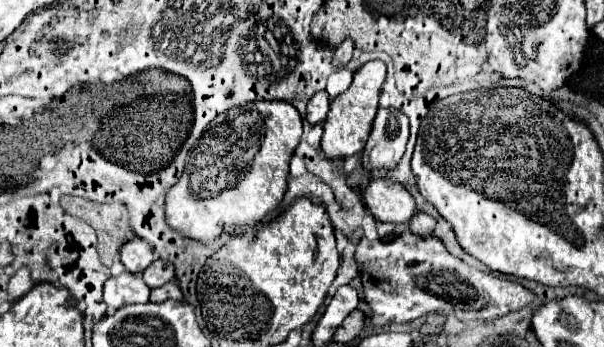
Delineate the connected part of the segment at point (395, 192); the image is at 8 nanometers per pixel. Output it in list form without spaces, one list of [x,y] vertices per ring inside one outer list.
[[[371,177],[361,189],[361,199],[375,219],[387,223],[407,223],[417,209],[411,193],[389,177]]]

